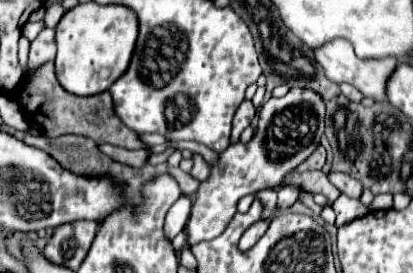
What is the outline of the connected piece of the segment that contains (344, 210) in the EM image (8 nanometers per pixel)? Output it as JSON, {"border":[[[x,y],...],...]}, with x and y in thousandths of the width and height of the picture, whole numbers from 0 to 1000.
{"border":[[[823,711],[814,725],[814,740],[804,747],[804,762],[814,777],[814,828],[828,828],[828,821],[838,821],[838,813],[847,813],[857,799],[872,799],[872,791],[881,791],[891,777],[891,762],[881,747],[872,747],[857,725],[843,725],[838,711]]]}

